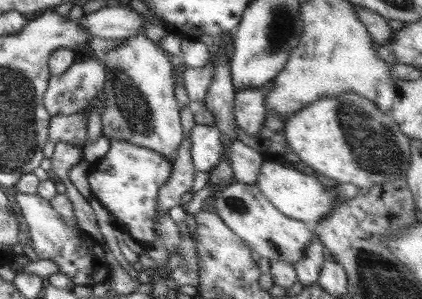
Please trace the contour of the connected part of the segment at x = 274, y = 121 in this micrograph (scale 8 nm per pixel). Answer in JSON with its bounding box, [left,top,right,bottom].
[257,110,339,190]

